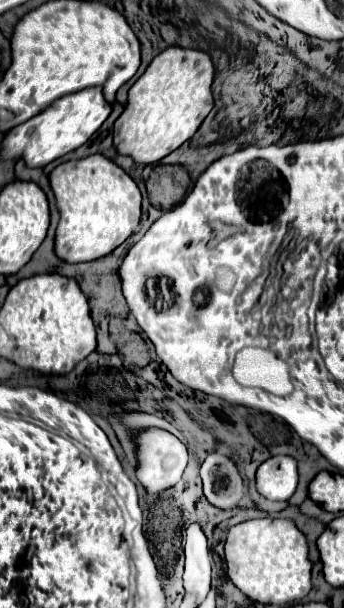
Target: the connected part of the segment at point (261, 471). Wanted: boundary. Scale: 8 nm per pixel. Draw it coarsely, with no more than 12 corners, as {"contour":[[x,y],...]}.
{"contour":[[270,457],[256,471],[256,489],[288,501],[296,489],[296,461]]}

